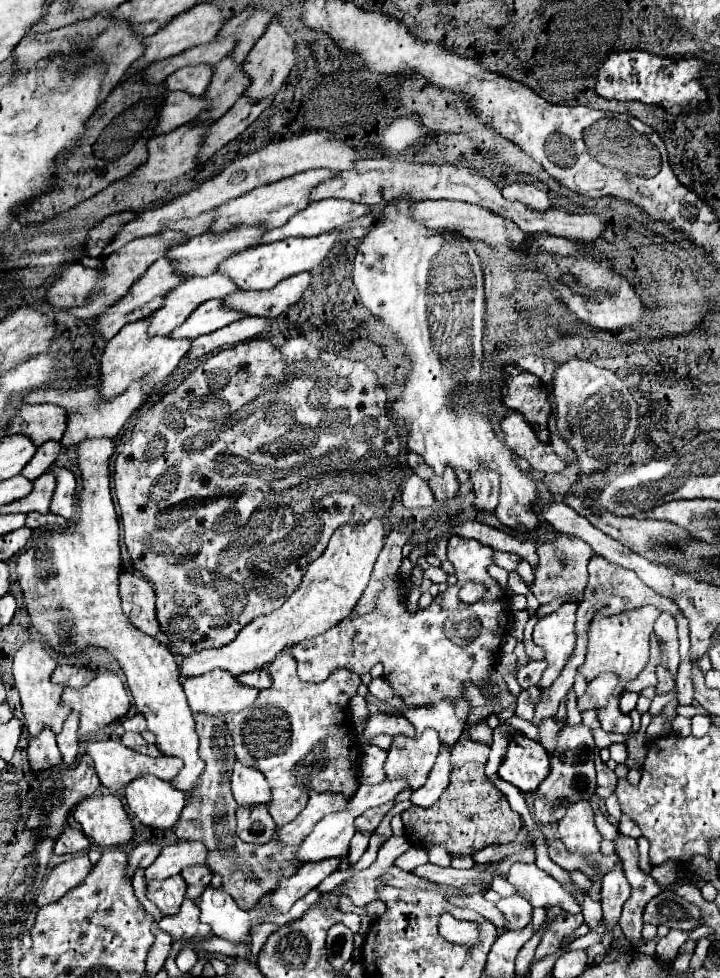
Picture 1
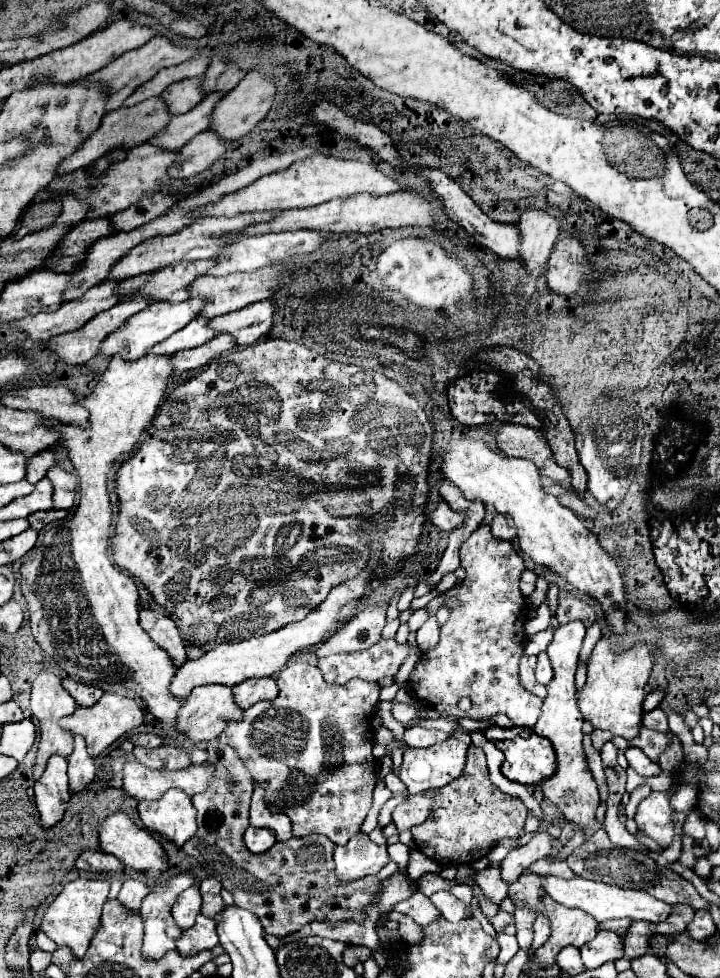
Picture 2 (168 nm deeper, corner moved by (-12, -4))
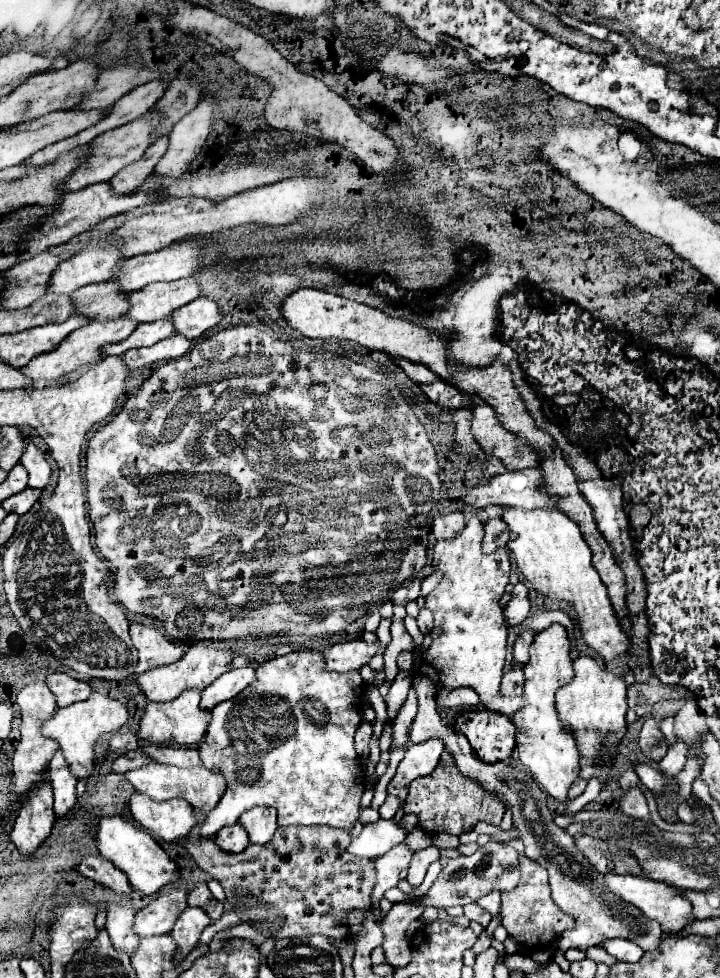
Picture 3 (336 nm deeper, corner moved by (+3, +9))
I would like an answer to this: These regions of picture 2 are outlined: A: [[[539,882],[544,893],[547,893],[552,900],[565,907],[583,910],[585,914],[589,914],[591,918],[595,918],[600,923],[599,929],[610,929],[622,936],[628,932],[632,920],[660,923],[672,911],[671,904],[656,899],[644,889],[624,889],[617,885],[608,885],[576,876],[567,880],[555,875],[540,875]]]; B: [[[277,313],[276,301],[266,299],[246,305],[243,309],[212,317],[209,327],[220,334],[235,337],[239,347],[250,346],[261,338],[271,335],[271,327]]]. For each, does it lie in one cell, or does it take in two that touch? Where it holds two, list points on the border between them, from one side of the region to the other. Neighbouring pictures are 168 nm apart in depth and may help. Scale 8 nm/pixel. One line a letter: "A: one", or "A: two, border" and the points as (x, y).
A: two, border (631, 920), (628, 918), (616, 918), (600, 923)
B: one

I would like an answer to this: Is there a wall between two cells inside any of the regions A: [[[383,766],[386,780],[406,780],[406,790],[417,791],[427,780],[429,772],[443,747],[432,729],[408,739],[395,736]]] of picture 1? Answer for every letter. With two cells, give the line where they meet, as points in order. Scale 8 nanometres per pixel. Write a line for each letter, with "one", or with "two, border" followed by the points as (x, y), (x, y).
A: one

